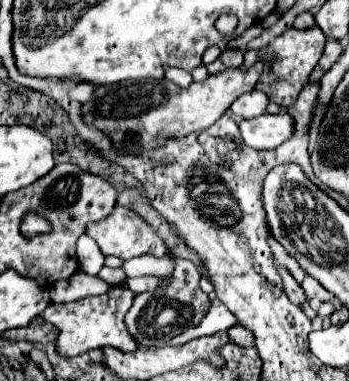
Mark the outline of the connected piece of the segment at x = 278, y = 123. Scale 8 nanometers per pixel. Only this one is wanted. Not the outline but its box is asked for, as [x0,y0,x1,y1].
[238,114,294,150]

